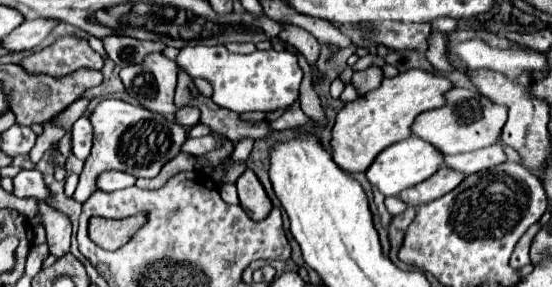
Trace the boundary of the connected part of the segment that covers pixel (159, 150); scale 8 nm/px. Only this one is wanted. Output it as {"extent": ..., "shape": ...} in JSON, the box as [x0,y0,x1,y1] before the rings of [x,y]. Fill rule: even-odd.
{"extent":[73,99,187,203],"shape":[[[118,99],[100,102],[89,115],[89,121],[93,125],[93,149],[85,161],[85,169],[73,193],[73,199],[79,203],[85,203],[89,199],[89,193],[97,189],[97,175],[107,169],[125,171],[135,177],[157,177],[161,167],[179,153],[179,147],[187,139],[185,127],[167,121],[161,115],[143,109],[141,105],[133,105]],[[143,145],[145,145],[145,153],[143,153]]]}

